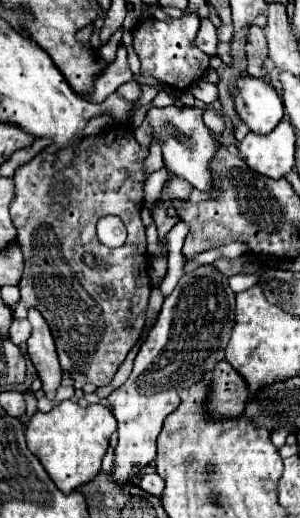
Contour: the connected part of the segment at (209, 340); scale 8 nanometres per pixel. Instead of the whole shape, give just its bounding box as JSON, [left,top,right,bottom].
[108,266,234,484]

